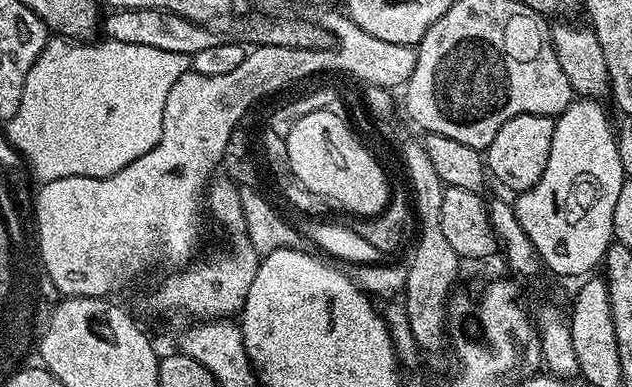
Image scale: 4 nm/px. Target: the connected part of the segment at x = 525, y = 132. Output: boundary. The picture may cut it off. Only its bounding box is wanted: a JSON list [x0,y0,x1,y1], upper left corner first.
[485,113,555,193]

